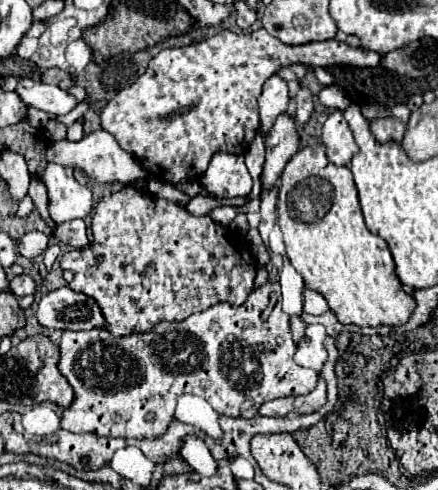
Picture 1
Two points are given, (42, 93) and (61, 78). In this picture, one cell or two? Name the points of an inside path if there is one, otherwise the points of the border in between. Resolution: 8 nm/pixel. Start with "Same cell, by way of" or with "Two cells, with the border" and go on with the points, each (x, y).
Two cells, with the border (39, 79), (42, 82), (45, 82), (46, 84), (56, 85), (68, 91)

